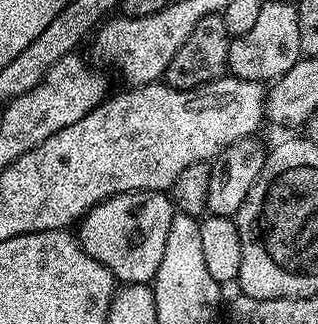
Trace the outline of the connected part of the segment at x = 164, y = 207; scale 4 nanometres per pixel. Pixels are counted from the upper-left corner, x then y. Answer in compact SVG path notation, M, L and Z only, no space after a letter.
M130 190L124 194L114 194L87 211L78 223L77 237L85 252L89 252L93 260L105 264L105 268L120 283L150 283L157 268L161 268L161 256L165 256L165 240L169 237L169 224L173 224L176 213L175 205L166 193L157 190Z

